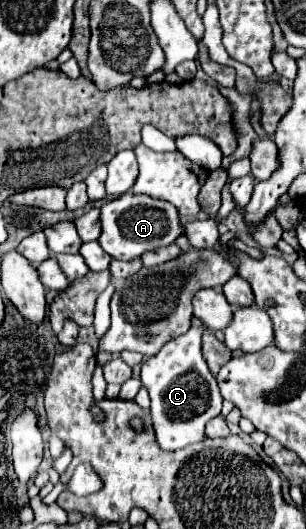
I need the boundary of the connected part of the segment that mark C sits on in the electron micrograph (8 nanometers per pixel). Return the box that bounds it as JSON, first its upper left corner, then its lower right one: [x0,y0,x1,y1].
[142,326,222,450]

